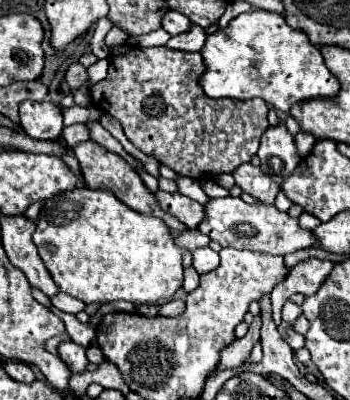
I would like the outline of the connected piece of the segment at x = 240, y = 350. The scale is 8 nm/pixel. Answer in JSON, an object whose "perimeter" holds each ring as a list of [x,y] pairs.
{"perimeter":[[[261,315],[255,317],[255,321],[249,325],[249,331],[243,339],[235,339],[231,345],[227,345],[221,351],[221,361],[219,361],[217,369],[213,371],[213,375],[219,371],[225,371],[225,369],[239,367],[249,357],[255,341],[259,341],[259,329],[261,329]]]}

